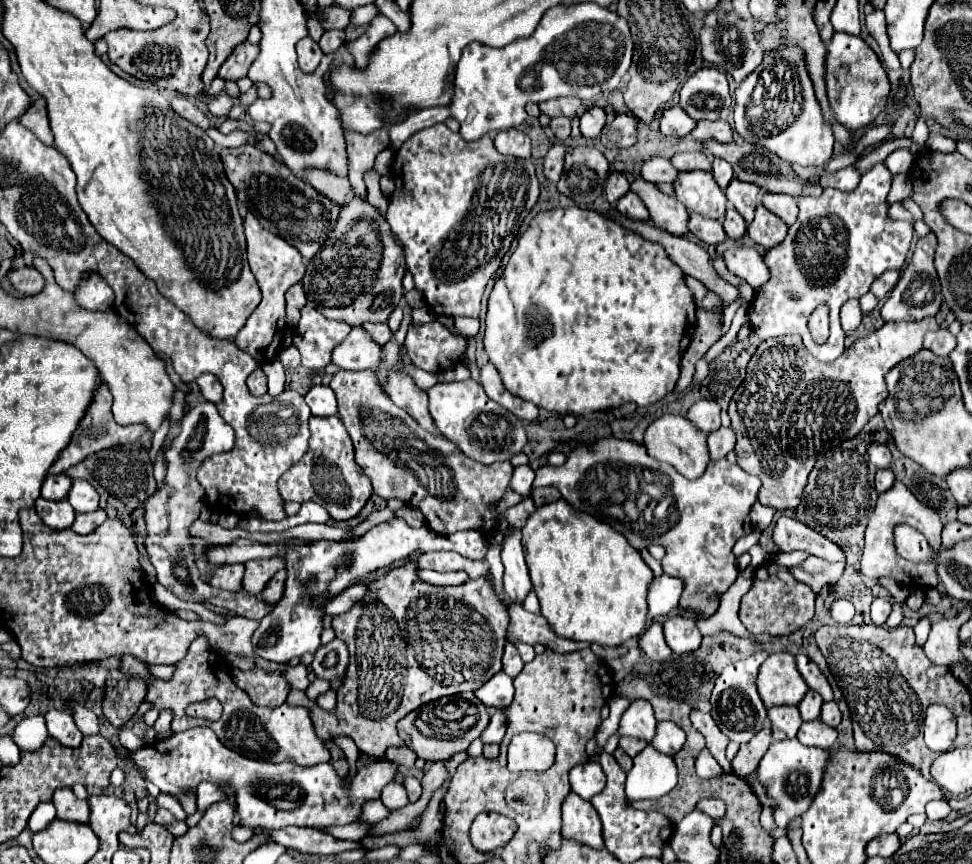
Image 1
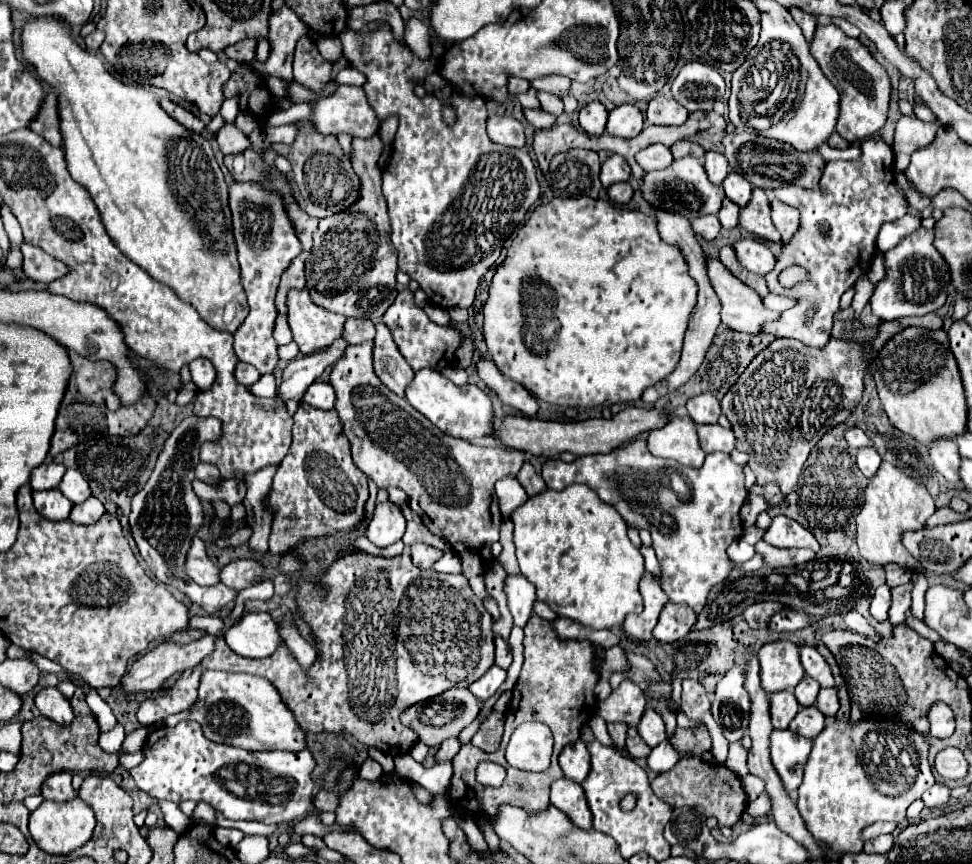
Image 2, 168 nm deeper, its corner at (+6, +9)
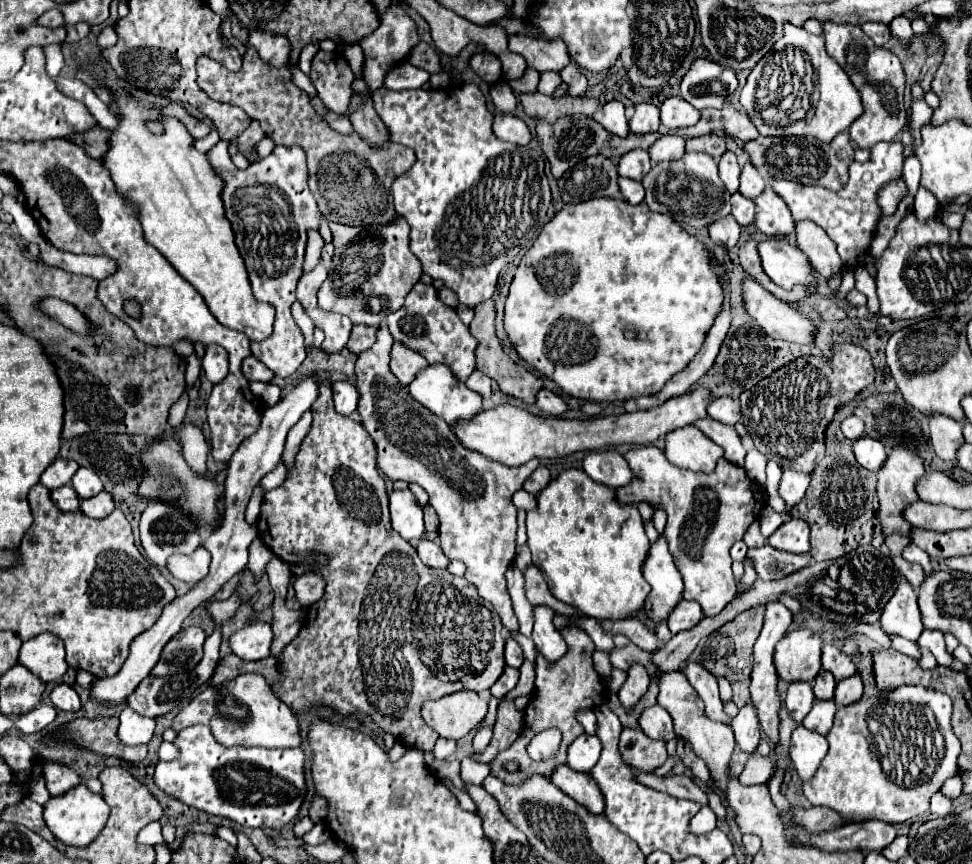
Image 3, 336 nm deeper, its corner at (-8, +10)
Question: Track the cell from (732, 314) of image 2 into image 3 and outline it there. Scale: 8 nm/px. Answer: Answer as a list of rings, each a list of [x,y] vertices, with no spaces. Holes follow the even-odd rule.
[[[750,275],[742,279],[744,311],[762,327],[768,337],[788,339],[796,343],[810,343],[814,325],[804,313],[794,311],[788,303],[776,299],[760,287]]]

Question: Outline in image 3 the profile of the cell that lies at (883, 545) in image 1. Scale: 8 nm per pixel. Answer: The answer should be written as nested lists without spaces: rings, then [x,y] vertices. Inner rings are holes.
[[[896,447],[896,449],[888,455],[888,459],[886,459],[882,471],[878,471],[878,501],[880,501],[878,517],[880,517],[880,527],[882,527],[882,535],[884,535],[884,537],[894,535],[894,533],[900,533],[900,535],[912,539],[912,529],[914,529],[914,527],[906,521],[904,509],[906,509],[910,503],[914,503],[914,501],[920,499],[918,493],[916,493],[916,485],[918,485],[918,481],[920,481],[924,475],[926,475],[926,471],[924,471],[924,467],[922,467],[922,461],[920,461],[912,451],[904,449],[904,447]]]

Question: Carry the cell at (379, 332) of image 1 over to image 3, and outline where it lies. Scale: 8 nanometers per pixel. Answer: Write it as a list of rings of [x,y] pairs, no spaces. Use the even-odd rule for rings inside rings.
[[[354,325],[352,329],[352,335],[350,335],[350,341],[348,341],[348,349],[352,353],[362,353],[366,349],[370,349],[376,341],[376,327],[370,327],[370,325]]]

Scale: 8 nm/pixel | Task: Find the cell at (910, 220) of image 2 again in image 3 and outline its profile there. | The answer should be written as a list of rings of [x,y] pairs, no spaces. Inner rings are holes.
[[[918,189],[916,193],[916,201],[914,201],[914,215],[920,219],[920,221],[926,221],[928,217],[932,219],[934,215],[938,215],[938,201],[934,199],[934,195],[926,189]]]

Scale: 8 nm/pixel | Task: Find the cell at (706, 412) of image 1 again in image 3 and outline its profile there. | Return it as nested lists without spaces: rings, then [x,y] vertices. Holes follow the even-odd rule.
[[[718,397],[708,405],[708,417],[726,425],[734,425],[740,419],[740,407],[730,397]]]

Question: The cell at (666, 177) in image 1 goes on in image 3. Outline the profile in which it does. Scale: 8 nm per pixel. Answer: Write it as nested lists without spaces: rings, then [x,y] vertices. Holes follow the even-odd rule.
[[[664,135],[650,147],[650,159],[654,163],[680,159],[684,155],[684,139],[676,135]]]

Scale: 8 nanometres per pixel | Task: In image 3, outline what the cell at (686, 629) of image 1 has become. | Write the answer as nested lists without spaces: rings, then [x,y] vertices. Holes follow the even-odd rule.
[[[680,601],[672,615],[668,617],[668,629],[672,631],[672,635],[676,635],[680,631],[696,627],[702,621],[702,617],[704,611],[696,601]]]

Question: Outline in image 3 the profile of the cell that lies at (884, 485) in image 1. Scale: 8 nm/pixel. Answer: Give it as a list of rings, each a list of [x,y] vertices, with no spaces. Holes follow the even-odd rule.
[[[862,437],[854,443],[854,455],[856,455],[856,461],[870,469],[870,471],[880,471],[884,461],[886,461],[886,449],[880,441],[872,439],[872,437]]]

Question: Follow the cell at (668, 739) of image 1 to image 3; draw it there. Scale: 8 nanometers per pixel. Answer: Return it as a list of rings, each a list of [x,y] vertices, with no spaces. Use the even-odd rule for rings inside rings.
[[[660,705],[648,707],[642,711],[640,717],[640,729],[652,737],[652,739],[662,739],[662,741],[670,741],[676,739],[674,733],[674,725],[672,725],[672,717],[668,715],[668,711]]]

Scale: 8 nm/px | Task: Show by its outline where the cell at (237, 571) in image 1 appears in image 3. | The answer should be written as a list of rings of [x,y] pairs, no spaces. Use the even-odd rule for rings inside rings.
[[[200,545],[192,555],[174,555],[168,561],[168,569],[176,579],[198,583],[208,575],[208,551]]]

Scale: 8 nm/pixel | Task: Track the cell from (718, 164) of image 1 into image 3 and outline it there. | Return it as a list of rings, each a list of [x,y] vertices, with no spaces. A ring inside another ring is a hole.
[[[726,151],[720,157],[718,169],[720,169],[720,179],[724,181],[726,189],[730,193],[736,193],[738,191],[738,179],[740,179],[740,165],[736,161],[736,155],[732,151]]]

